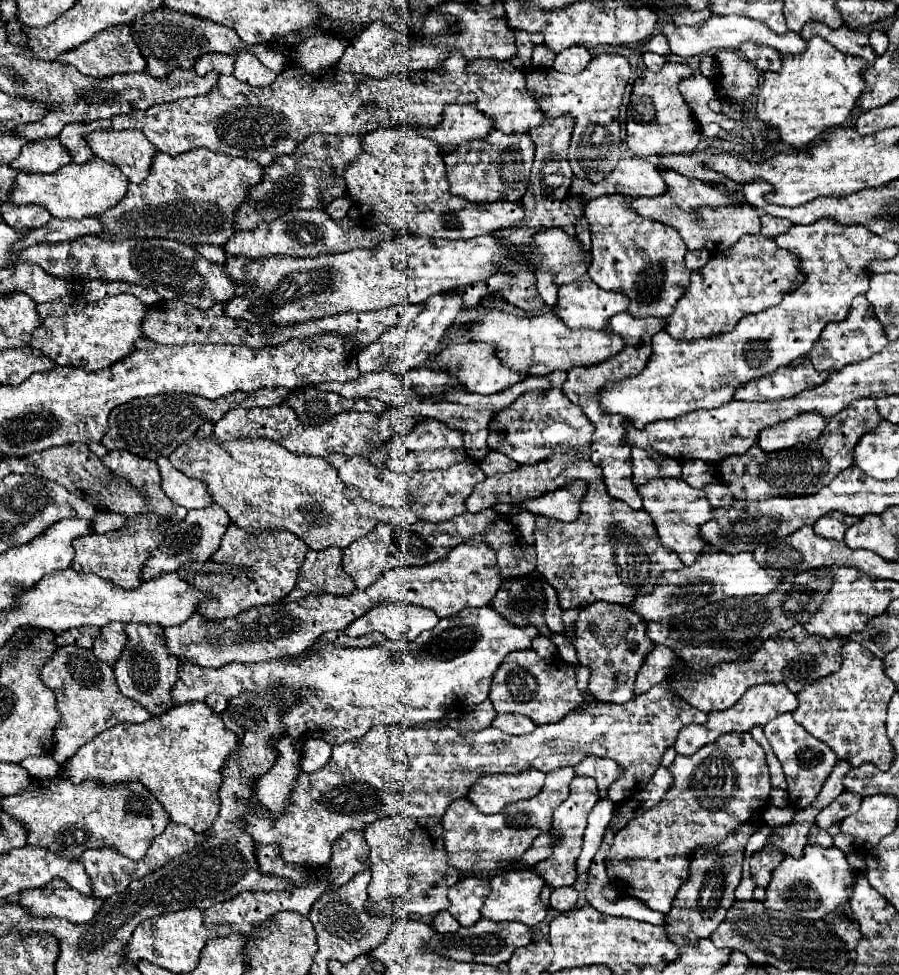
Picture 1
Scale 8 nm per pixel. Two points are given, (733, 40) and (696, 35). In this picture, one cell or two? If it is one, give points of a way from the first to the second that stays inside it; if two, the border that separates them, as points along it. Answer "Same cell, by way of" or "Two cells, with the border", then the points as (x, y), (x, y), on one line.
Same cell, by way of (714, 42)

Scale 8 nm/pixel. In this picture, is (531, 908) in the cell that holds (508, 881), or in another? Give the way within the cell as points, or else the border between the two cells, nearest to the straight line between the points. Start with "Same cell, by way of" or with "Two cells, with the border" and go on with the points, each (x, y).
Same cell, by way of (518, 895)

